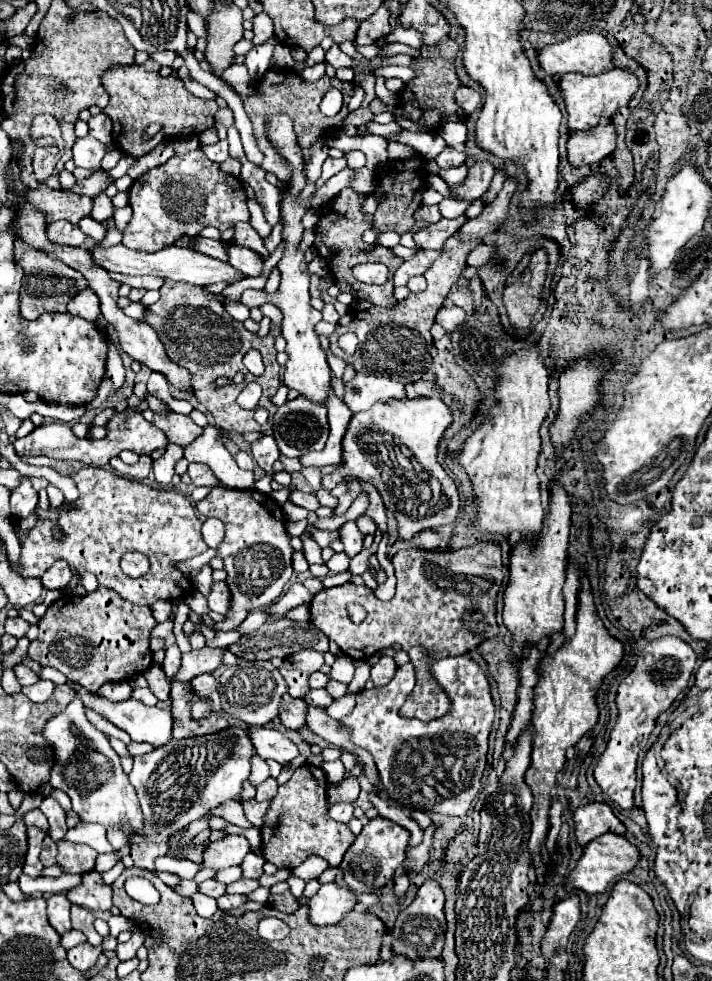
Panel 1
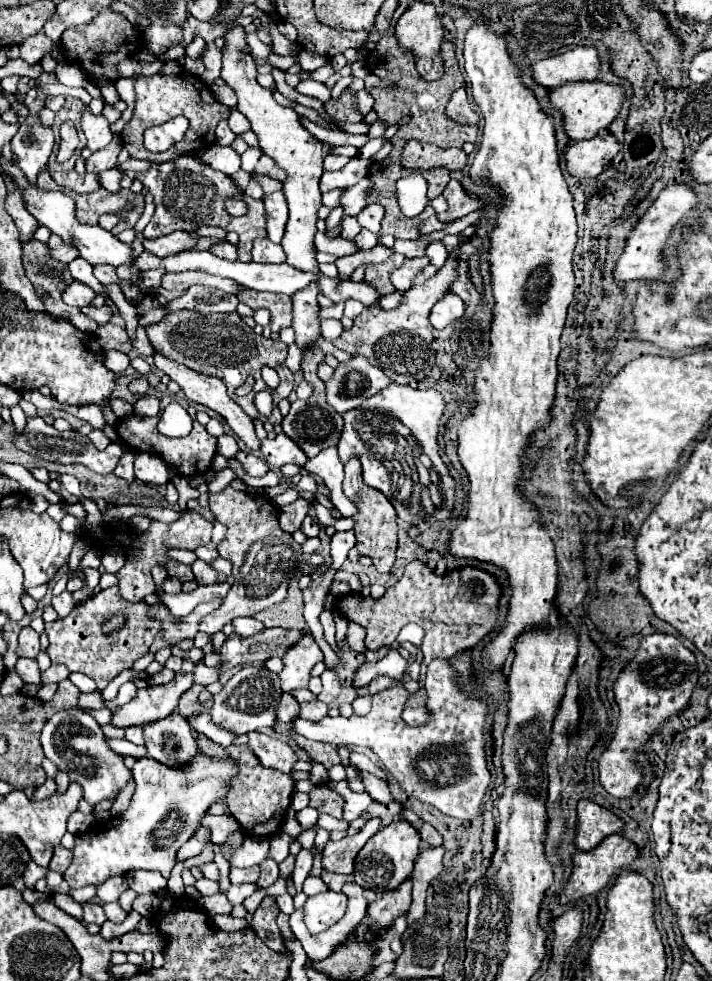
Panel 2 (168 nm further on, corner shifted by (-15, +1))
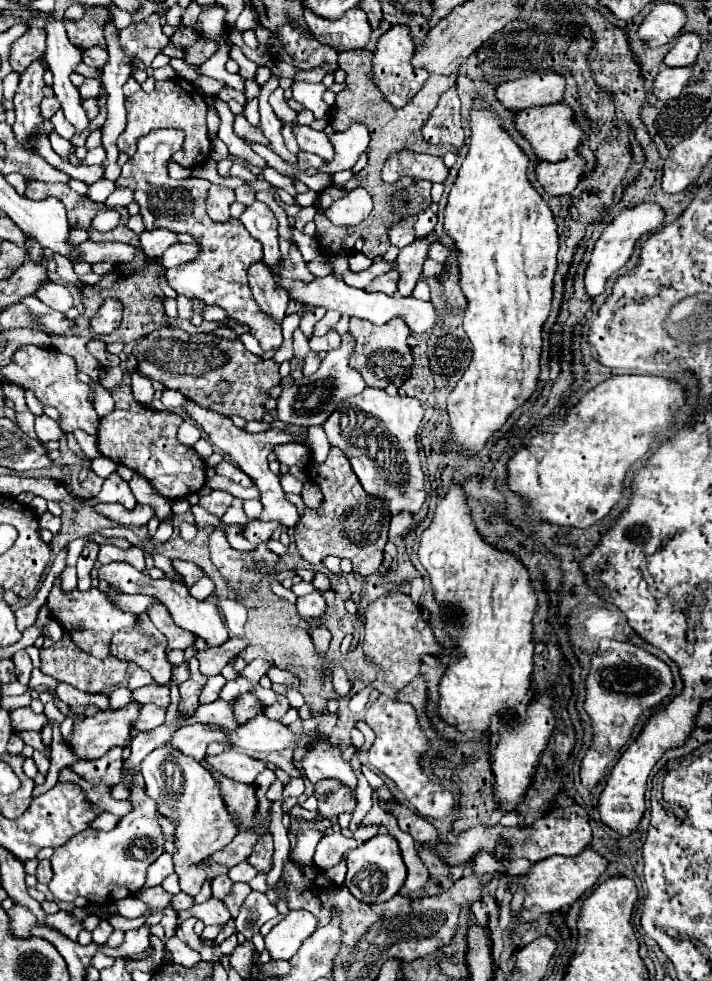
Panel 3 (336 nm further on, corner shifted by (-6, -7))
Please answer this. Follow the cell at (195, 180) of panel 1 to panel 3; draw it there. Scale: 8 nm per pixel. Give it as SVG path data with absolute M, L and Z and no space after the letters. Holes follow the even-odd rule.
M158 129L146 137L140 137L138 151L122 165L116 185L130 187L134 191L134 199L140 205L140 215L144 217L144 227L148 231L164 227L174 233L190 233L198 239L202 253L196 263L186 263L166 271L170 287L180 295L202 299L208 305L220 305L228 311L228 317L250 325L250 333L260 341L262 349L276 349L282 345L282 325L278 321L270 321L270 317L258 309L258 303L254 301L246 281L248 267L262 259L262 245L250 237L242 221L216 223L208 217L208 181L176 181L168 175L168 161L172 153L182 147L182 141L184 133L178 129Z

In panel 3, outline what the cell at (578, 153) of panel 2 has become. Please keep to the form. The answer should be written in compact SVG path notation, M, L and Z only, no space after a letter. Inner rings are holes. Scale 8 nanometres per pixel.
M578 155L558 163L540 161L536 167L536 175L550 195L566 195L576 189L580 177L584 175L584 169L586 169L586 159Z

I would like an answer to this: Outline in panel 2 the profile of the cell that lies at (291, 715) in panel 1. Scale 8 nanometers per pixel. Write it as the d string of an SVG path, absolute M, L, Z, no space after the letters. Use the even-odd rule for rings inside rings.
M281 693L281 699L275 707L275 715L283 723L291 723L291 717L299 715L299 703L295 701L295 697L291 693Z

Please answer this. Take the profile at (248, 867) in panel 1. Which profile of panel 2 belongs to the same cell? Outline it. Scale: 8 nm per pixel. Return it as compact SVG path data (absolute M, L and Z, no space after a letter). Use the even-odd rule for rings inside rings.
M259 865L249 867L249 869L231 867L231 873L229 873L229 881L231 881L233 885L237 885L237 883L255 883L257 877L259 877Z

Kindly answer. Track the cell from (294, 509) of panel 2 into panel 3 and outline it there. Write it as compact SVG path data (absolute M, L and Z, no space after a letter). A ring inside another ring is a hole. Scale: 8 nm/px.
M250 521L246 525L246 531L244 531L244 537L250 541L250 543L264 543L272 537L272 533L280 529L280 531L288 531L284 525L278 525L278 521Z

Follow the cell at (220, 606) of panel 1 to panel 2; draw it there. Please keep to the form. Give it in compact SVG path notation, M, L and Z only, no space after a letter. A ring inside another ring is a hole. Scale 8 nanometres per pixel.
M221 583L221 585L207 585L207 587L197 587L195 591L179 591L179 593L165 593L155 589L155 595L165 607L169 607L169 611L175 617L185 617L203 601L213 601L215 597L223 599L229 587L231 587L229 583Z

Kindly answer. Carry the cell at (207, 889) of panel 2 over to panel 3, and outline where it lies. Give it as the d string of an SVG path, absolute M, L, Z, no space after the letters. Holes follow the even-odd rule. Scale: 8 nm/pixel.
M178 893L178 895L174 895L172 905L174 905L176 911L180 911L180 909L192 909L194 907L194 897L190 897L188 893Z

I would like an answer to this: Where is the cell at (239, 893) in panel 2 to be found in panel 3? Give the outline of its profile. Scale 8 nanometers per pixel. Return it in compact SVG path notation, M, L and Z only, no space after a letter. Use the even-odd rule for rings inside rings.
M214 897L210 901L206 901L206 903L202 903L202 905L194 905L192 909L180 911L178 916L181 921L193 916L198 917L206 925L230 921L230 911L228 911L226 903L220 901L220 899L214 899Z

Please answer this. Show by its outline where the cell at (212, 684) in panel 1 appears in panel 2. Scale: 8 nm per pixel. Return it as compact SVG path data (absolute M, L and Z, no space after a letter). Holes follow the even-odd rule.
M193 685L191 689L187 689L187 691L181 695L175 713L187 717L187 715L191 715L191 713L195 713L195 711L203 711L203 705L199 703L199 695L201 695L203 691L205 691L203 685Z

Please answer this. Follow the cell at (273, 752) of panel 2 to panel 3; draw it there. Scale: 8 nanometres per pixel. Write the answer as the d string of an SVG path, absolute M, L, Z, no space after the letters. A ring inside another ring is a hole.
M236 749L224 751L222 755L216 755L216 757L206 757L206 761L210 767L218 769L226 777L240 783L252 783L258 777L258 773L266 769L266 761L252 759Z

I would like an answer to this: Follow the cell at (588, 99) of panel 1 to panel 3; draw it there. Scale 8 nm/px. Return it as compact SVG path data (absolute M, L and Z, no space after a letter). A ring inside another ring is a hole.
M554 103L554 105L520 111L516 115L516 129L532 143L532 149L540 161L552 161L552 163L562 161L572 151L576 151L576 147L580 145L580 141L584 137L584 131L578 125L572 107L568 107L566 103Z

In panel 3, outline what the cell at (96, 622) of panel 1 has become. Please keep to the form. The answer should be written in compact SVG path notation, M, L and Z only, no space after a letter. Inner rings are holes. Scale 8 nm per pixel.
M66 631L58 643L54 643L48 649L40 649L40 659L42 659L42 665L40 665L42 673L48 673L54 679L70 683L76 689L86 691L86 693L102 693L104 689L114 687L116 683L120 683L126 677L126 669L128 669L128 661L116 659L112 655L104 661L98 661L98 659L82 653L82 649L78 649L78 645L74 645L74 641L70 641L70 637L66 637Z

